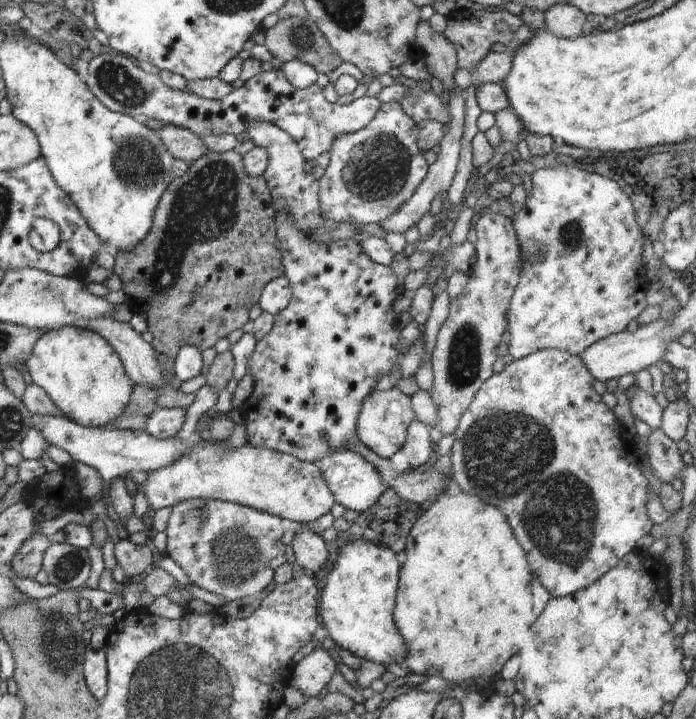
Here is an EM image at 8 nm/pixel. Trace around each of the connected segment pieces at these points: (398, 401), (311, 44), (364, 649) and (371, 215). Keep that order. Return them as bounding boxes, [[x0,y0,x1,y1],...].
[[356,386,416,459],[264,17,343,74],[320,541,407,664],[319,101,429,223]]

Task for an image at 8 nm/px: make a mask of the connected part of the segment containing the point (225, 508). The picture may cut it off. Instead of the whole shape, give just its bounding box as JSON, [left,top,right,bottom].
[166,498,291,602]

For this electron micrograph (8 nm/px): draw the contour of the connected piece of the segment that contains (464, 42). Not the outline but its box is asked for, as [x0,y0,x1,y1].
[442,8,523,71]

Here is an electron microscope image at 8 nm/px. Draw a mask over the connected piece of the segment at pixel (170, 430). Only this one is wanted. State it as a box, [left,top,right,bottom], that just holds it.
[143,407,188,439]

